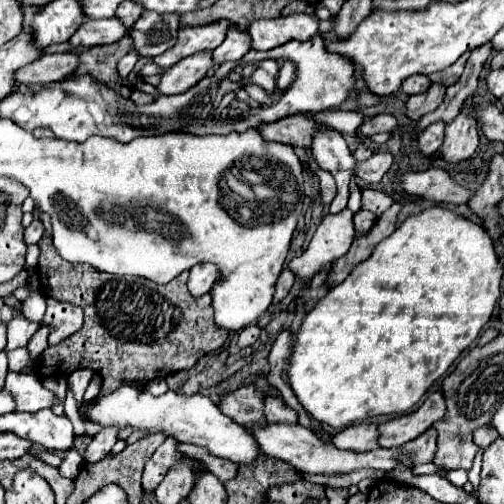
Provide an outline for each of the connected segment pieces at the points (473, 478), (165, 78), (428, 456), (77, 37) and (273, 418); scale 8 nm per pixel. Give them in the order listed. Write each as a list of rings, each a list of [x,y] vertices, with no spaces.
[[[479,449],[477,455],[475,456],[472,468],[468,471],[468,480],[473,485],[473,491],[472,494],[477,498],[478,502],[480,503],[480,500],[478,498],[478,486],[480,484],[480,471],[482,466],[482,456],[483,451]]]
[[[195,53],[183,61],[175,63],[161,75],[161,81],[157,85],[159,95],[185,93],[187,89],[191,89],[197,81],[201,81],[205,77],[209,67],[215,67],[211,53]]]
[[[431,427],[427,429],[423,435],[419,435],[415,441],[407,443],[405,445],[405,451],[411,453],[411,459],[413,459],[413,465],[421,465],[421,463],[427,463],[435,457],[435,451],[437,451],[437,431]]]
[[[115,17],[111,19],[97,19],[97,21],[85,21],[69,39],[69,45],[73,49],[77,47],[95,47],[95,45],[107,45],[119,41],[127,29],[123,23]]]
[[[265,397],[263,413],[269,423],[297,423],[297,413],[287,407],[279,397]]]

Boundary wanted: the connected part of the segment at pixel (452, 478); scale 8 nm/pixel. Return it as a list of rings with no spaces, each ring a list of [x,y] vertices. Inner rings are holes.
[[[453,469],[445,475],[445,479],[455,487],[463,487],[467,483],[467,471],[465,469]]]

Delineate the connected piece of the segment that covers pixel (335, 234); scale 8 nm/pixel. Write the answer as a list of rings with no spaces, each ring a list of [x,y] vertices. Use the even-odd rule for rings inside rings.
[[[345,209],[339,215],[327,215],[320,222],[308,248],[300,257],[291,260],[288,267],[302,279],[303,291],[325,263],[343,257],[353,241],[353,213]]]

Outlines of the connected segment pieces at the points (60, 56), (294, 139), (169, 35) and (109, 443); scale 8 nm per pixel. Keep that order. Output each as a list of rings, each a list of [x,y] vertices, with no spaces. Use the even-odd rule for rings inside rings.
[[[53,53],[35,59],[35,63],[29,63],[27,67],[21,67],[15,73],[17,85],[45,85],[53,81],[61,81],[69,77],[79,63],[77,53]]]
[[[291,115],[291,117],[279,119],[275,123],[263,125],[259,133],[267,141],[285,143],[291,147],[303,147],[303,137],[305,137],[307,147],[303,147],[303,149],[309,149],[311,135],[315,135],[315,131],[319,131],[319,127],[321,127],[321,123],[309,115]]]
[[[143,11],[141,17],[135,21],[135,25],[129,29],[129,37],[131,37],[131,51],[139,53],[141,57],[157,57],[163,51],[171,49],[175,45],[175,35],[179,31],[179,15],[157,15],[153,11]]]
[[[115,427],[101,429],[101,431],[93,437],[93,441],[87,445],[87,449],[85,449],[85,455],[83,455],[85,463],[97,463],[99,459],[103,459],[103,457],[109,453],[109,449],[115,445],[117,433],[119,433],[119,431],[117,431]]]

